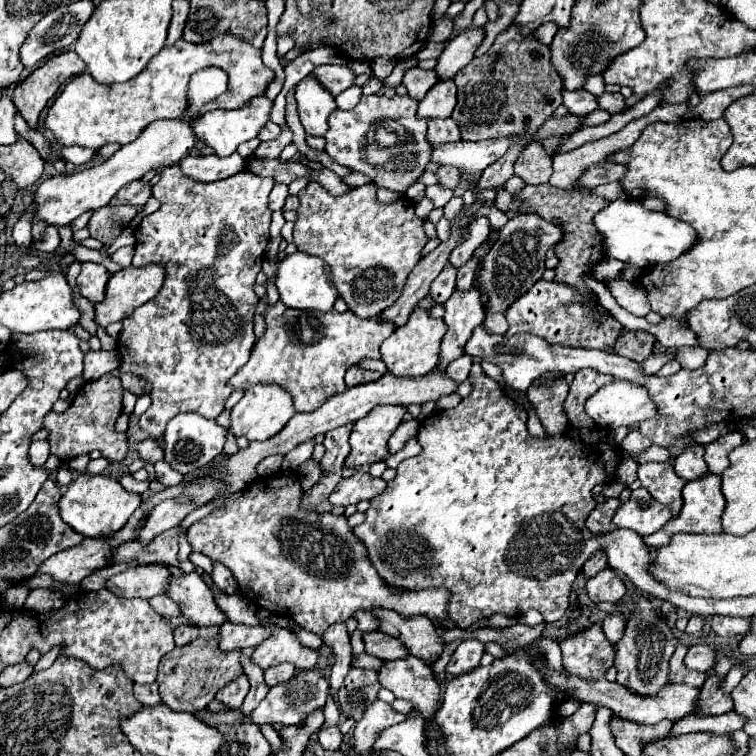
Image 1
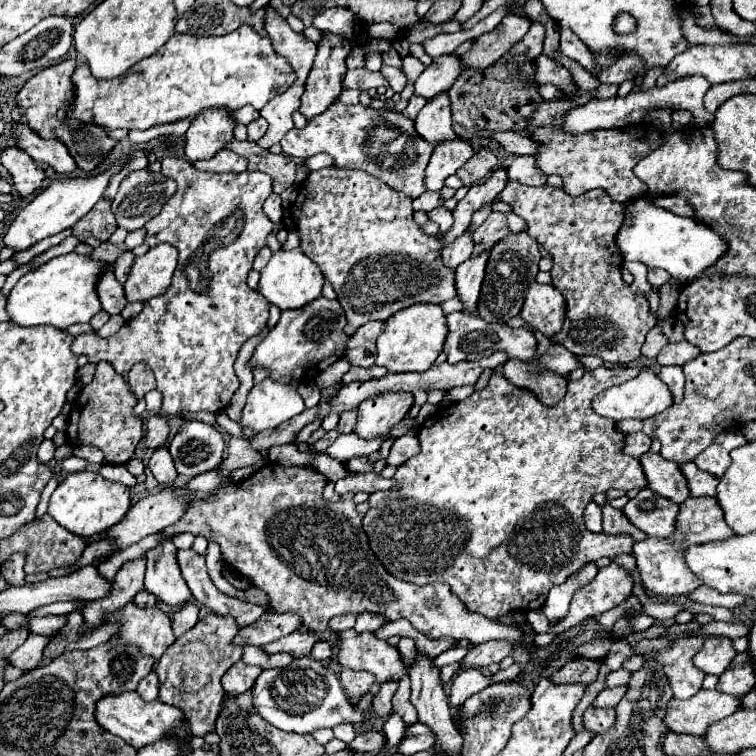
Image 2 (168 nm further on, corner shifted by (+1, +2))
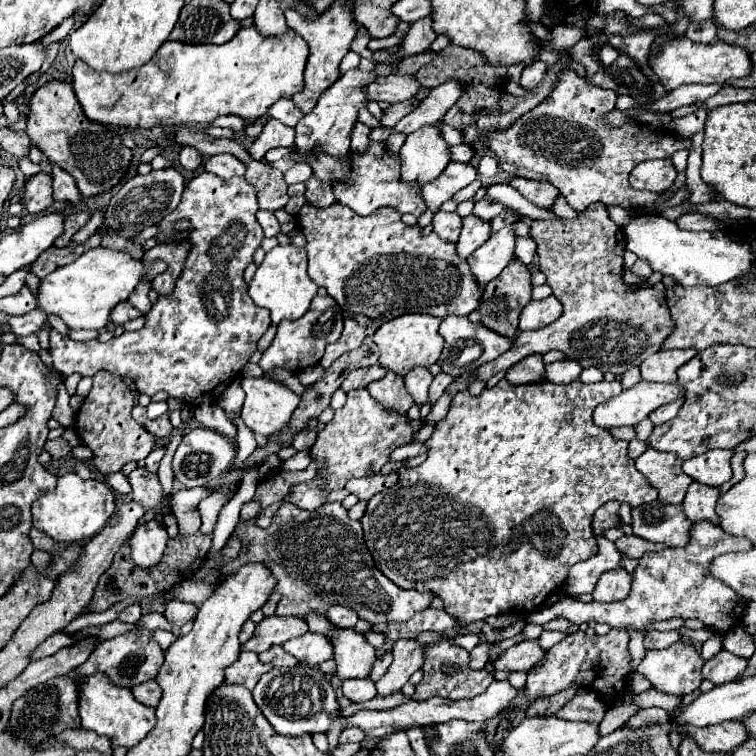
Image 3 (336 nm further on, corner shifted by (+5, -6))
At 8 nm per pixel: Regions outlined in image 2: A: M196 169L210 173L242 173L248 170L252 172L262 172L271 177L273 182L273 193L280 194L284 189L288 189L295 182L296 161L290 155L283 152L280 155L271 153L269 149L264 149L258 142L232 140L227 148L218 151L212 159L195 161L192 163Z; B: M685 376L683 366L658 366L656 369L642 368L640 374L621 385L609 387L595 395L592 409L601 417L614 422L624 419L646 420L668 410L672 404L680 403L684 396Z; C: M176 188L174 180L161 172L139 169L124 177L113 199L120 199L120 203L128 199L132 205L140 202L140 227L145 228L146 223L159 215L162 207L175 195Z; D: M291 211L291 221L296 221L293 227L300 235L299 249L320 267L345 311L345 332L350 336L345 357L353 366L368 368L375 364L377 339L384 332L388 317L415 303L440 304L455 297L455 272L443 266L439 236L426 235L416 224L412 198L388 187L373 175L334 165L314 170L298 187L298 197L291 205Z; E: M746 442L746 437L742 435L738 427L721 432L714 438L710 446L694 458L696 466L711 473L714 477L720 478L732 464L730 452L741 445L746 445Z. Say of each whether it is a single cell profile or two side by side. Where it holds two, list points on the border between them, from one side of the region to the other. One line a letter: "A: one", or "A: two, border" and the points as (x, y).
A: two, border (227, 148), (246, 159), (247, 169)
B: two, border (657, 371), (657, 376), (666, 385), (674, 403)
C: one
D: two, border (385, 322), (383, 320), (368, 320), (351, 336)
E: one

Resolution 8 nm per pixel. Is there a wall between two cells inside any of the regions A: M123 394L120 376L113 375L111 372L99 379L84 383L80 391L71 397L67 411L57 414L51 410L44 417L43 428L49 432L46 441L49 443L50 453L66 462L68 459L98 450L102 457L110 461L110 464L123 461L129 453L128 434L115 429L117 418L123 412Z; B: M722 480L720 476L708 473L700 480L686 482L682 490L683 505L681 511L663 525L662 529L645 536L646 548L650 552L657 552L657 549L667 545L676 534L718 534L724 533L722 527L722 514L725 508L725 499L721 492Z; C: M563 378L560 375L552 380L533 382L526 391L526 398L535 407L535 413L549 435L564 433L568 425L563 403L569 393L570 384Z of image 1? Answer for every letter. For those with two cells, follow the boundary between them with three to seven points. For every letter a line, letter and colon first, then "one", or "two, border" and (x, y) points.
A: one
B: one
C: one

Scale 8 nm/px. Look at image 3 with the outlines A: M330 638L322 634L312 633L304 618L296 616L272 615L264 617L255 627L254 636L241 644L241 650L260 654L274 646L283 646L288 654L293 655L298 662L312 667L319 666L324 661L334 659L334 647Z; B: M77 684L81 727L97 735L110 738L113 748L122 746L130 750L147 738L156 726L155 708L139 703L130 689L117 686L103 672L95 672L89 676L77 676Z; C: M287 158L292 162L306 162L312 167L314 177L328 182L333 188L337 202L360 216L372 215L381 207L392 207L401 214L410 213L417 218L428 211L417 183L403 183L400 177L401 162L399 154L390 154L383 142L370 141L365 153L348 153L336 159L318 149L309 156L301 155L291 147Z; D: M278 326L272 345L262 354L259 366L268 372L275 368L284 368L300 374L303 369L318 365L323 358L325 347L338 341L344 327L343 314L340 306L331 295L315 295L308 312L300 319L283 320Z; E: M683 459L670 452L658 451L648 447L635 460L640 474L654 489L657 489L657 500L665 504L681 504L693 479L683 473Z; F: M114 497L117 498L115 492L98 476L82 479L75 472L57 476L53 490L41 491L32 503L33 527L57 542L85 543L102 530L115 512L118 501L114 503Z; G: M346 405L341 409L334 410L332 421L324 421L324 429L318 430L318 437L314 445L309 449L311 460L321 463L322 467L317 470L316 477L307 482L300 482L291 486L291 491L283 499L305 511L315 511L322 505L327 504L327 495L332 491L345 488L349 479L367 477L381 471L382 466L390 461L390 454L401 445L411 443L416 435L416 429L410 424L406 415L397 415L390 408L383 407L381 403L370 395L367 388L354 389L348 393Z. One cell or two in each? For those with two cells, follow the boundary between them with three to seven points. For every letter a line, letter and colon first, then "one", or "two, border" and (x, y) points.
A: two, border (309, 630), (286, 641), (283, 645)
B: one
C: one
D: one
E: one
F: one
G: one

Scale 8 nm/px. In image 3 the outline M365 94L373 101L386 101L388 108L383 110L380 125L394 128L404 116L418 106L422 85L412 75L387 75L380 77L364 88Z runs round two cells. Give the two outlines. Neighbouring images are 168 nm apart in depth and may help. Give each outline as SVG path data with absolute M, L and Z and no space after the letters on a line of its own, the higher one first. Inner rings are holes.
M387 75L380 77L364 88L365 94L373 101L386 101L396 104L403 101L420 99L422 85L412 75Z
M408 100L396 104L388 105L386 110L383 110L383 114L379 119L380 125L384 127L394 128L395 125L400 122L404 116L408 116L408 113L412 112L416 106L418 106L419 101Z

